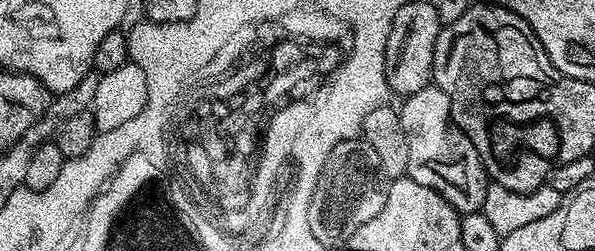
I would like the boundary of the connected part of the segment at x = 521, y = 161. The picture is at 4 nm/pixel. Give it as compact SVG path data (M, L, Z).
M546 111L546 115L530 115L530 119L513 119L509 115L499 113L490 114L485 122L486 144L480 148L484 156L482 167L493 182L499 183L506 190L517 193L533 193L549 180L556 164L568 165L565 156L558 156L562 147L562 127L558 127L558 119Z

